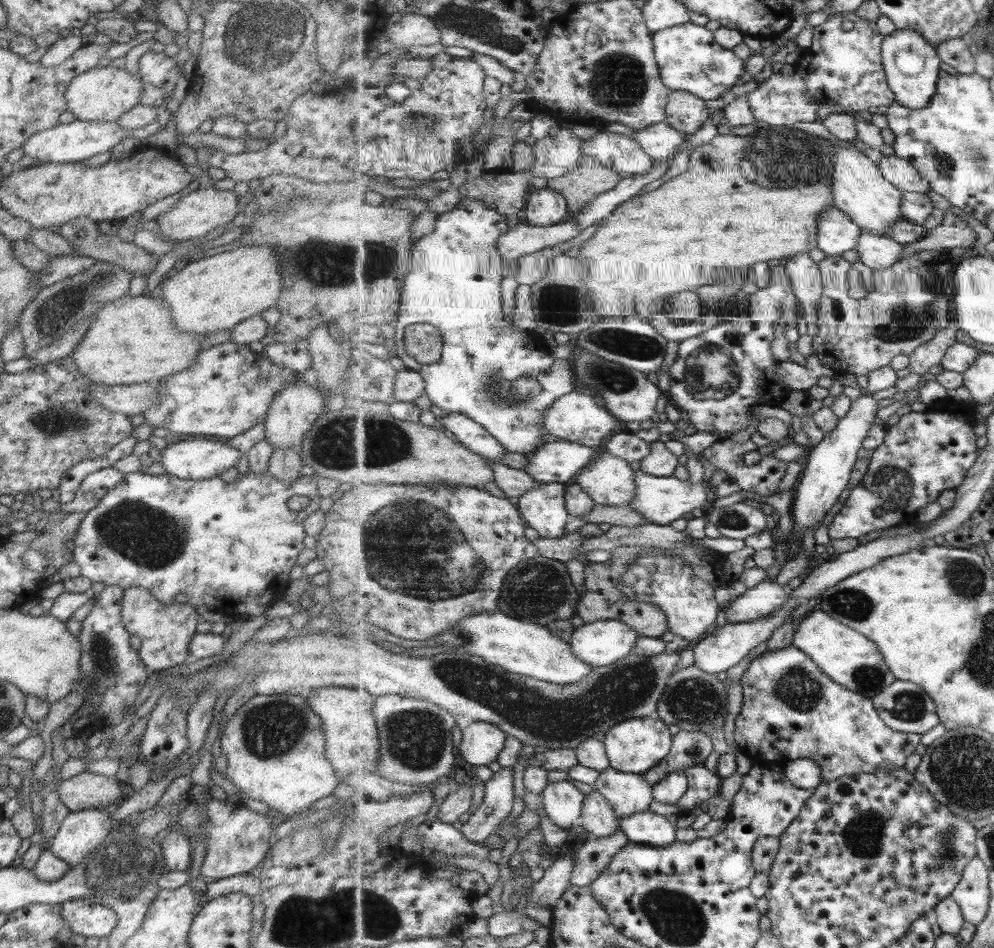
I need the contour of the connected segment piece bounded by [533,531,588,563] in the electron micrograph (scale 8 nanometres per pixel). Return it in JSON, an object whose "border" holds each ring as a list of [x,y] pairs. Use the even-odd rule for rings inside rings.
{"border":[[[575,531],[559,538],[539,537],[535,542],[533,542],[533,544],[536,546],[539,554],[565,563],[573,560],[573,558],[578,558],[579,553],[583,553],[585,555],[585,552],[580,552],[580,546],[584,543],[585,539],[588,538],[584,538],[581,534]]]}

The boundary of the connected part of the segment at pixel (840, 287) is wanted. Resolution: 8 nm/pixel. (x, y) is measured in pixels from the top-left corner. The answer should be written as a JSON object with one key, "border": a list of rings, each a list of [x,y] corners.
{"border":[[[940,248],[939,250],[926,250],[918,252],[909,258],[897,261],[893,266],[881,270],[873,270],[873,283],[875,290],[866,298],[853,299],[850,296],[849,269],[851,262],[847,262],[841,256],[825,256],[819,262],[821,279],[823,280],[823,296],[818,302],[818,333],[813,339],[813,355],[817,355],[825,366],[830,366],[837,373],[848,372],[854,375],[868,376],[874,370],[892,364],[892,360],[900,354],[910,355],[919,345],[933,340],[941,329],[949,326],[949,320],[955,323],[955,318],[949,314],[949,302],[952,302],[939,294],[939,292],[923,292],[933,290],[931,280],[937,276],[951,276],[956,266],[967,257],[977,253],[971,248]]]}

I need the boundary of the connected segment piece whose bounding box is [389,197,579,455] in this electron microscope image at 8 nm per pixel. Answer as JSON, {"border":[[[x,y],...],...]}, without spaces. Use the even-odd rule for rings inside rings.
{"border":[[[461,197],[458,207],[450,212],[445,212],[438,215],[434,231],[423,235],[419,240],[413,243],[411,249],[411,268],[409,269],[409,274],[405,278],[405,284],[403,290],[400,294],[400,312],[398,315],[399,328],[391,326],[390,337],[391,337],[391,347],[394,348],[394,354],[397,355],[402,362],[405,364],[406,368],[413,369],[414,371],[420,372],[425,377],[426,382],[426,394],[429,396],[433,405],[439,407],[444,413],[460,412],[469,416],[484,426],[488,432],[502,444],[504,450],[509,452],[521,453],[528,455],[529,453],[535,452],[541,445],[542,436],[546,435],[544,427],[544,412],[560,399],[562,396],[575,391],[579,386],[577,386],[576,376],[572,372],[572,367],[568,359],[557,359],[553,357],[552,351],[549,351],[544,345],[543,341],[540,340],[540,335],[535,332],[528,332],[527,330],[518,329],[512,321],[505,321],[505,316],[503,316],[503,298],[501,298],[501,284],[503,284],[502,268],[502,256],[497,248],[497,241],[502,234],[505,234],[509,230],[507,226],[507,218],[503,214],[499,214],[497,210],[489,208],[487,205],[481,202],[482,200],[476,199],[475,197]],[[427,323],[436,326],[436,328],[441,332],[444,341],[444,349],[441,360],[439,363],[433,364],[421,364],[414,356],[411,356],[407,352],[407,347],[405,348],[405,330],[407,326],[411,324]]]}

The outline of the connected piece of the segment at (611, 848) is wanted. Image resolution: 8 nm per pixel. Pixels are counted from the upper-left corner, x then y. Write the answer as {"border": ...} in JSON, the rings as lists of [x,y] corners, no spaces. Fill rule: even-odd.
{"border":[[[622,830],[607,838],[589,837],[587,842],[575,852],[576,867],[570,886],[593,884],[628,842],[627,835]]]}

